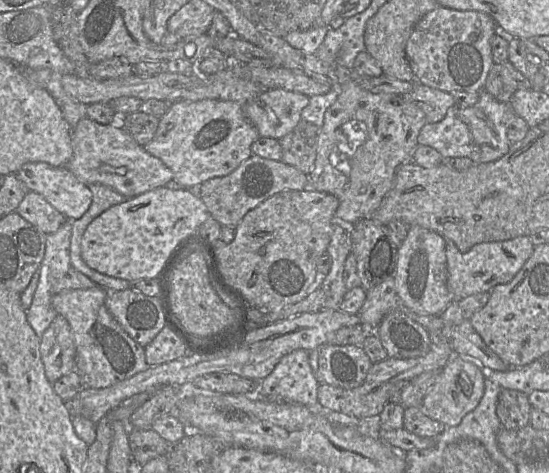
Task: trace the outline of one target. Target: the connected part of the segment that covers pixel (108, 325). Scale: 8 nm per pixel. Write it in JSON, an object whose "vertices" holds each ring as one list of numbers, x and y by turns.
{"vertices":[[95,286,89,289,62,291,52,296,51,299,54,310,70,325,75,343,75,370,81,376,83,387,106,388,130,378,148,367,144,347,135,342,107,310,105,305,107,295,106,289]]}

